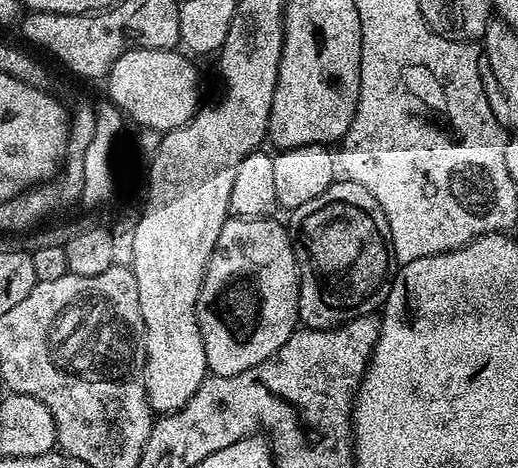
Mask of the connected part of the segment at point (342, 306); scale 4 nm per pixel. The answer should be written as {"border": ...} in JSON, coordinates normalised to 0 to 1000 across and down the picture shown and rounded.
{"border":[[[649,382],[633,400],[633,408],[625,408],[625,417],[610,417],[610,425],[600,425],[595,434],[587,434],[587,442],[566,449],[558,457],[556,489],[564,500],[568,519],[568,543],[575,556],[575,682],[589,701],[595,703],[649,703],[678,686],[683,677],[705,677],[720,671],[724,665],[736,662],[741,650],[739,628],[747,624],[749,611],[757,598],[757,534],[753,528],[753,487],[749,485],[749,468],[741,459],[741,451],[734,451],[734,434],[726,434],[726,425],[718,425],[718,408],[710,408],[710,400],[695,400],[695,391],[685,387],[670,387],[666,382]]]}

